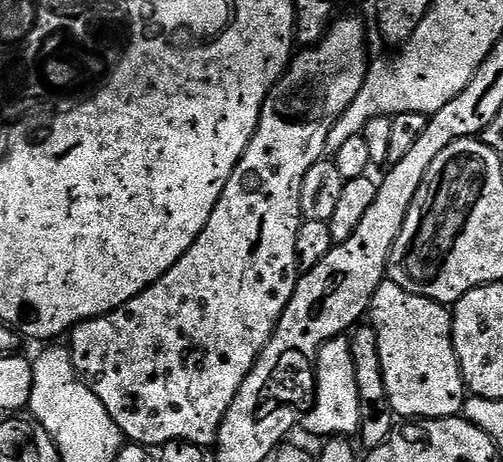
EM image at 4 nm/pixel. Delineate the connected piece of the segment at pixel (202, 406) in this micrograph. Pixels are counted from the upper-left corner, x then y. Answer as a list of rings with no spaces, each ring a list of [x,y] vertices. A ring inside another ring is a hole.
[[[344,16],[341,20],[340,17],[333,19],[328,33],[317,44],[305,47],[293,55],[288,69],[280,77],[275,88],[272,89],[268,101],[262,106],[262,114],[256,127],[256,133],[252,135],[252,141],[246,146],[234,174],[228,180],[228,185],[224,187],[224,193],[218,206],[214,206],[202,234],[190,246],[188,253],[163,278],[154,282],[146,290],[142,290],[142,294],[138,294],[118,310],[107,312],[104,316],[95,316],[92,320],[84,320],[72,329],[70,353],[74,366],[90,390],[101,399],[102,405],[109,411],[110,418],[117,423],[120,431],[131,443],[163,446],[169,440],[185,440],[201,446],[215,445],[216,437],[220,435],[220,426],[224,423],[225,414],[230,410],[234,398],[240,393],[244,379],[251,374],[256,359],[260,357],[262,350],[268,344],[272,331],[276,329],[276,324],[280,320],[281,314],[286,310],[286,306],[296,289],[298,279],[296,239],[302,223],[300,214],[302,178],[306,178],[306,170],[310,170],[310,166],[314,166],[325,155],[326,138],[330,138],[330,130],[334,126],[334,122],[338,122],[338,118],[342,118],[342,114],[350,106],[350,102],[354,102],[354,98],[358,98],[358,92],[362,90],[369,67],[368,32],[364,29],[363,22],[356,16]]]

